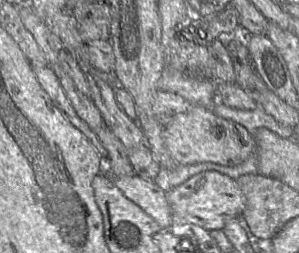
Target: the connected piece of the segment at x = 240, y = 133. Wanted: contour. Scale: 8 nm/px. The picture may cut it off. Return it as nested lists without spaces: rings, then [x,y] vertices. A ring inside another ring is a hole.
[[[199,105],[177,114],[163,131],[164,144],[172,158],[180,165],[211,162],[236,166],[256,154],[254,137],[242,125],[217,116],[212,108]]]

